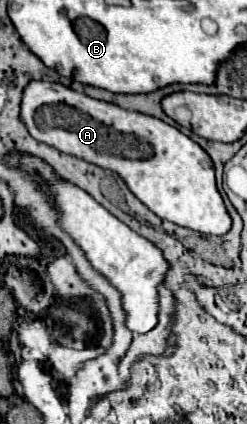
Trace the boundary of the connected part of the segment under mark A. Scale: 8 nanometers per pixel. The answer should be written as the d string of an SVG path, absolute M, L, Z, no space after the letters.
M46 81L26 85L20 119L36 141L118 173L128 189L160 219L204 235L224 235L230 229L208 153L176 127Z

